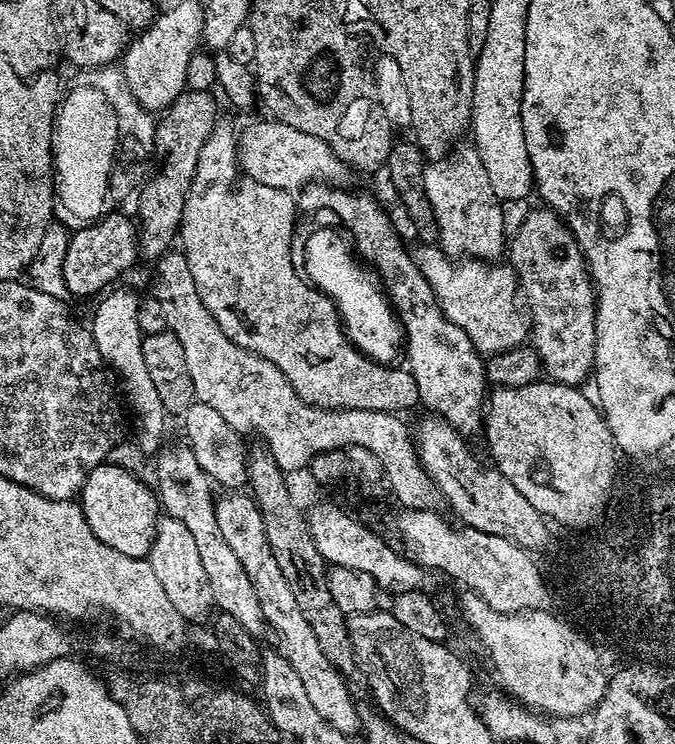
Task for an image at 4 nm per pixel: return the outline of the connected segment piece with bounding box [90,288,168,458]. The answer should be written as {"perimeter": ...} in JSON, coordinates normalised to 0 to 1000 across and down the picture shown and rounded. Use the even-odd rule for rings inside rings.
{"perimeter":[[[175,387],[159,391],[151,402],[133,434],[133,445],[145,465],[147,474],[151,476],[156,488],[170,500],[182,507],[181,530],[185,542],[191,543],[199,565],[199,594],[206,599],[215,614],[227,614],[239,606],[239,597],[246,578],[246,563],[249,555],[240,546],[240,535],[236,534],[234,524],[230,523],[228,513],[224,512],[222,501],[218,499],[216,487],[212,485],[209,460],[212,446],[204,434],[204,417],[209,402],[193,390]]]}

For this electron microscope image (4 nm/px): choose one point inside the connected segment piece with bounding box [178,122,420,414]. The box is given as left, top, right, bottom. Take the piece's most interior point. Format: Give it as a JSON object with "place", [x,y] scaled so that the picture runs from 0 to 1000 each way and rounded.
{"place":[351,315]}

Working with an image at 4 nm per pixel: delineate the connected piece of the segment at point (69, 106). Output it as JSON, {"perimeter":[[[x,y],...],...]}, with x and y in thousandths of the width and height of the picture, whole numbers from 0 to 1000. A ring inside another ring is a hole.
{"perimeter":[[[113,118],[107,125],[96,128],[90,133],[83,148],[83,165],[77,168],[77,218],[80,222],[80,274],[83,278],[84,289],[92,297],[96,306],[102,309],[111,309],[114,306],[126,306],[129,301],[141,301],[144,296],[150,294],[156,289],[156,257],[159,238],[160,216],[166,210],[166,203],[172,195],[172,168],[170,164],[175,160],[167,136],[159,134],[151,125],[142,118]]]}

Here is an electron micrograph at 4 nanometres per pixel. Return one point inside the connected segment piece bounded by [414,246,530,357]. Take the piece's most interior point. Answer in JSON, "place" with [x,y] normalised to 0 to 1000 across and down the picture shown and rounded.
{"place":[710,399]}

